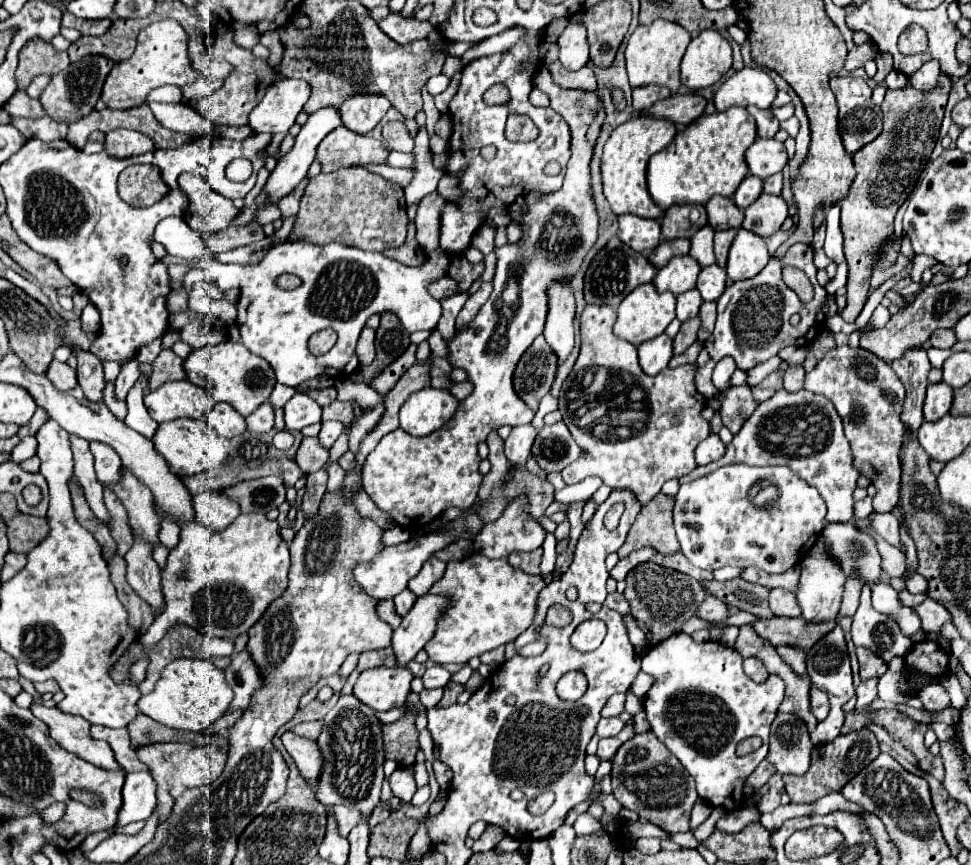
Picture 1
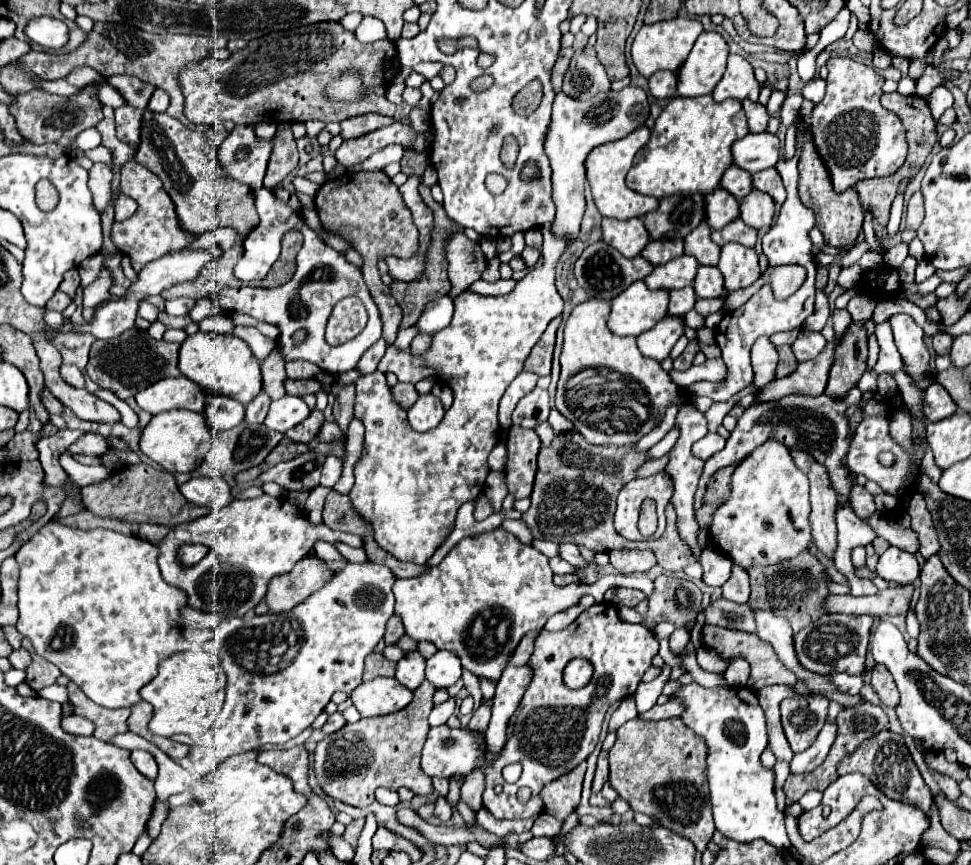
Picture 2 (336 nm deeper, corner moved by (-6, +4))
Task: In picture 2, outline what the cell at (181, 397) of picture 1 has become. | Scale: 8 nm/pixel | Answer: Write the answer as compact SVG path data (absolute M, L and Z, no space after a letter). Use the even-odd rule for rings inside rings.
M185 376L163 378L155 382L153 386L149 386L147 390L141 390L135 396L135 400L143 410L151 414L159 414L159 412L175 410L175 408L203 412L205 408L203 390Z

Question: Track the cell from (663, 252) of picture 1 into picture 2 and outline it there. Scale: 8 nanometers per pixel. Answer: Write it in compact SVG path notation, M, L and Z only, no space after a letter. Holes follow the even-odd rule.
M681 238L651 240L651 242L643 248L643 252L641 252L641 256L647 258L653 266L657 266L657 264L667 264L669 260L673 260L673 258L677 258L677 256L681 256L681 254L683 254L683 240L681 240Z

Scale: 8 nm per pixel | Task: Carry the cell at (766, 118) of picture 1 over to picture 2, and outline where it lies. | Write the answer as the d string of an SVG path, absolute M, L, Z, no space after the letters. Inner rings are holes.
M743 100L741 104L743 104L745 116L747 116L747 122L749 122L749 130L763 132L767 128L767 120L769 120L767 108L761 106L759 102L751 102L751 100Z

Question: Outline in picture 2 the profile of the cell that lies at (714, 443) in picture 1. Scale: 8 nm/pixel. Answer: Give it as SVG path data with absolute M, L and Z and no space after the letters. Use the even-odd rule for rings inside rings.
M707 434L705 438L701 438L701 440L697 440L697 442L693 444L693 454L695 454L697 458L701 458L701 460L707 460L707 458L711 458L715 452L723 450L723 446L725 446L725 440L723 440L719 434Z

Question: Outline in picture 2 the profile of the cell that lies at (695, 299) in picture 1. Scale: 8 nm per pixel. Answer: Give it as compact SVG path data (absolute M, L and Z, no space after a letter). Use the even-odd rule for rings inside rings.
M689 286L689 288L681 288L681 290L673 290L669 292L671 294L671 300L669 300L669 314L671 316L685 316L697 302L697 296L695 296L695 290Z

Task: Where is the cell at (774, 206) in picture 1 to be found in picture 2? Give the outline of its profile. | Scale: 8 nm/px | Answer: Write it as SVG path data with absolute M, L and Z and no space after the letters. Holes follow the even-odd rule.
M751 190L751 194L747 194L741 200L741 220L759 230L759 228L769 228L775 216L775 202L773 198L769 198L769 194L761 194L757 190Z

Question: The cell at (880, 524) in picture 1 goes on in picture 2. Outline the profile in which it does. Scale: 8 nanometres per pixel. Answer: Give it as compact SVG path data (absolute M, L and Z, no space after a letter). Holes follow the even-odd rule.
M891 546L879 556L875 572L889 584L907 586L917 580L919 564L913 554L905 554L903 550L897 550Z

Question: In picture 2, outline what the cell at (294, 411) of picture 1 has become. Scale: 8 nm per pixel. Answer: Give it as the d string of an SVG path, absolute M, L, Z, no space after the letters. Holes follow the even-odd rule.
M283 396L275 402L271 402L267 418L263 420L263 424L271 430L277 430L277 432L285 434L287 430L291 430L293 426L303 422L303 418L307 418L309 412L311 412L309 406L301 398Z

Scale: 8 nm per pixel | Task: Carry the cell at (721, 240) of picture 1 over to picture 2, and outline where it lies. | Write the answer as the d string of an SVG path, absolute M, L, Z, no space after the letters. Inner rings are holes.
M737 218L735 222L729 222L723 230L715 230L711 234L711 238L717 246L725 246L727 242L739 242L747 248L753 248L755 240L757 240L757 232L753 228L749 228L741 218Z

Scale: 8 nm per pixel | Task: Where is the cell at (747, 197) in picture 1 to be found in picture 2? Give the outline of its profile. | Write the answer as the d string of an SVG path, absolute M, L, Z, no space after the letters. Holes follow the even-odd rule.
M729 166L719 182L719 188L725 188L729 194L733 194L737 200L741 200L741 198L745 198L745 194L751 192L751 174L737 166Z

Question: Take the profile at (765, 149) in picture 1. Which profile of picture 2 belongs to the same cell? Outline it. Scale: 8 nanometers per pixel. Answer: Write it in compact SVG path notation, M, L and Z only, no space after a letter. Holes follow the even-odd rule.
M759 132L759 134L747 134L745 138L737 140L731 148L733 152L733 164L747 170L749 174L761 172L765 168L775 166L779 158L781 142L775 134Z

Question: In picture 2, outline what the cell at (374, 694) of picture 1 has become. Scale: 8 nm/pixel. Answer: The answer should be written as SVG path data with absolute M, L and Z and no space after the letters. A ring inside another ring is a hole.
M373 678L357 686L351 700L361 716L385 716L403 710L413 700L413 692L395 678Z

